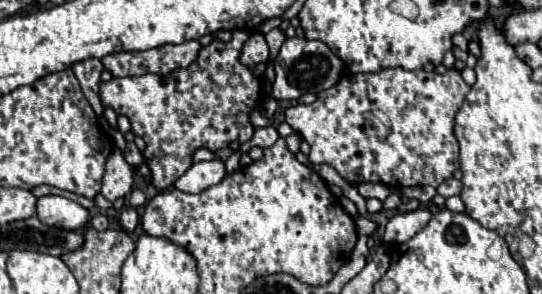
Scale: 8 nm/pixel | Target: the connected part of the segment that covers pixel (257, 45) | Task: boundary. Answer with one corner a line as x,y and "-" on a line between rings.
253,33
249,41
241,49
241,63
253,67
257,63
265,63
269,59
269,47
263,33

